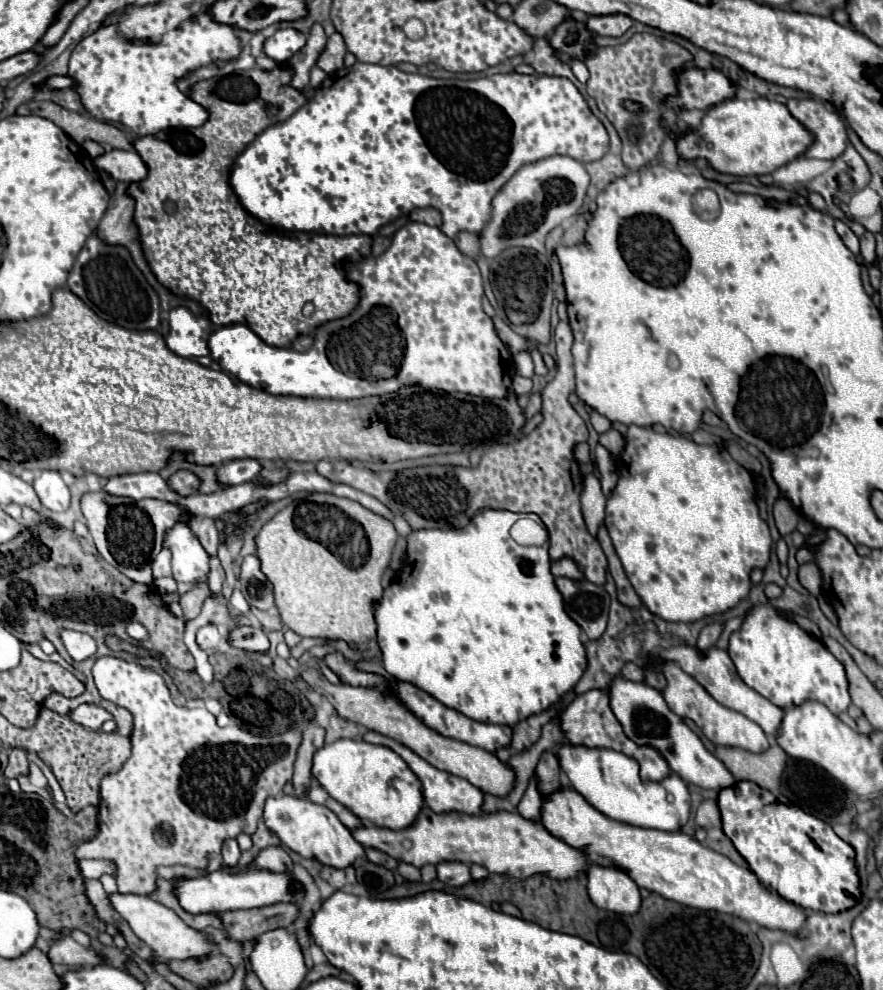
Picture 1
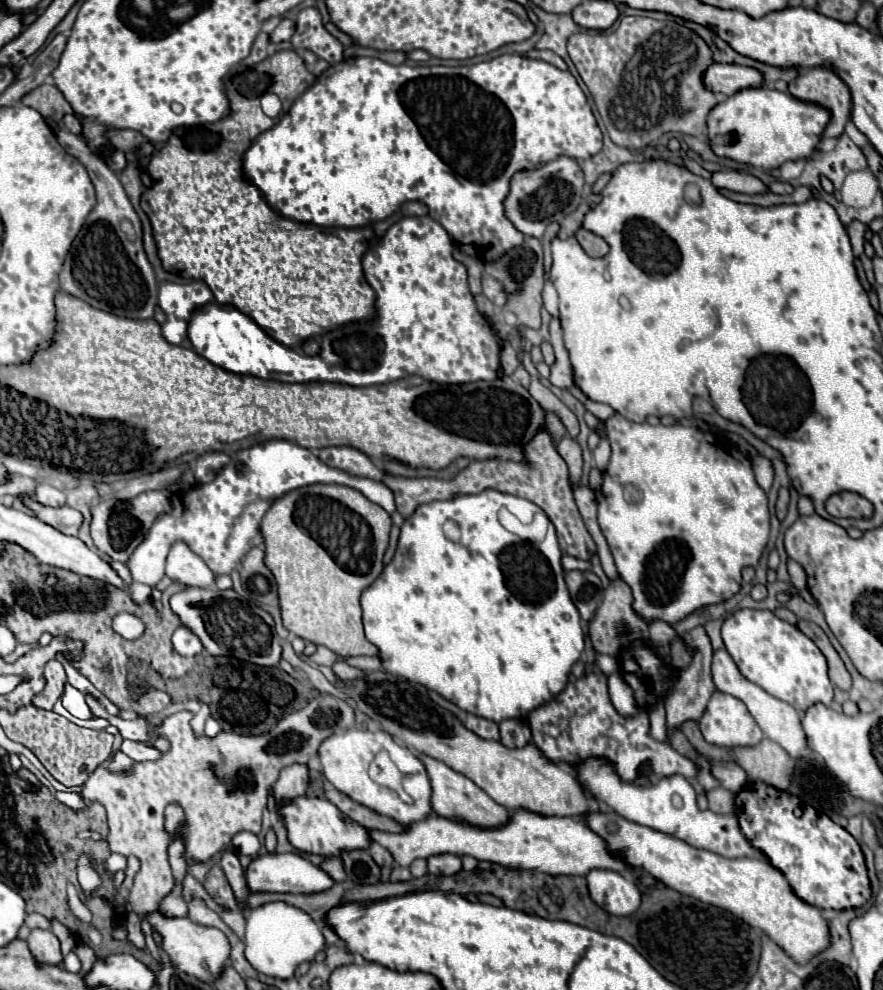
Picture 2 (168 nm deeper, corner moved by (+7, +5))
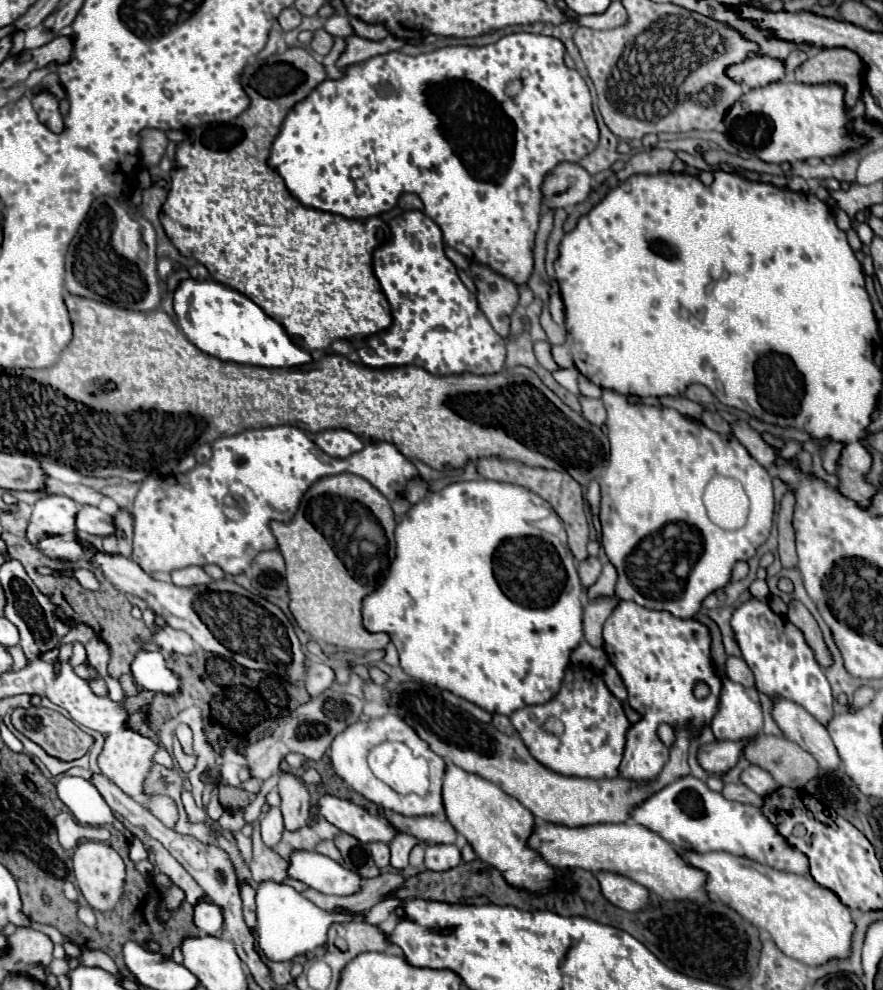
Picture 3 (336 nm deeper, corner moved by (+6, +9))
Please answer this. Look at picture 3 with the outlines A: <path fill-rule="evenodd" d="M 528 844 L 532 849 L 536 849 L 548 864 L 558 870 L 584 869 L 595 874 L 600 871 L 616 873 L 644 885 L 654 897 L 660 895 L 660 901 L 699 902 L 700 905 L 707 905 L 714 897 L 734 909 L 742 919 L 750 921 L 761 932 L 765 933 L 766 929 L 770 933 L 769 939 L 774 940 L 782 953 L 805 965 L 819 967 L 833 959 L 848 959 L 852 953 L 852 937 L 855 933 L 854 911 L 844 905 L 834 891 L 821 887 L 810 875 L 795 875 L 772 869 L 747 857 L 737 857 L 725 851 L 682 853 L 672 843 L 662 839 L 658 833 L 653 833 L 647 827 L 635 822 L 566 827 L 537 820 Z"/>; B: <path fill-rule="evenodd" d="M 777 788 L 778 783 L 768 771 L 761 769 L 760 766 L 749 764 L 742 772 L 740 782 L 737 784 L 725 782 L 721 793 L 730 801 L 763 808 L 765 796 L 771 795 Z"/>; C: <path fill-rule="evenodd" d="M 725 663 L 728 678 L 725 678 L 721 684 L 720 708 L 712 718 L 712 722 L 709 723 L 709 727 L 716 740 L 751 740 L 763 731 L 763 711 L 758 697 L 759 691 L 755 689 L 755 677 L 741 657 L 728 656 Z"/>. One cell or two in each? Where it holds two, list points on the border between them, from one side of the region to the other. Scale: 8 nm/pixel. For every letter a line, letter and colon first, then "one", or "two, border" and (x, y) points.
A: two, border (683, 853), (682, 855), (693, 866), (700, 868), (707, 876), (705, 888), (712, 897)
B: two, border (740, 782), (752, 790), (764, 797)
C: two, border (728, 679), (741, 684), (754, 688)

